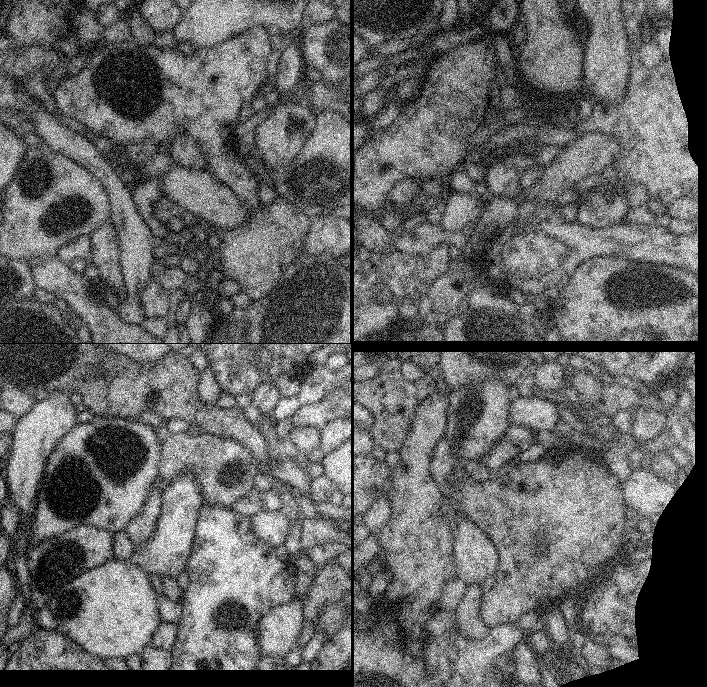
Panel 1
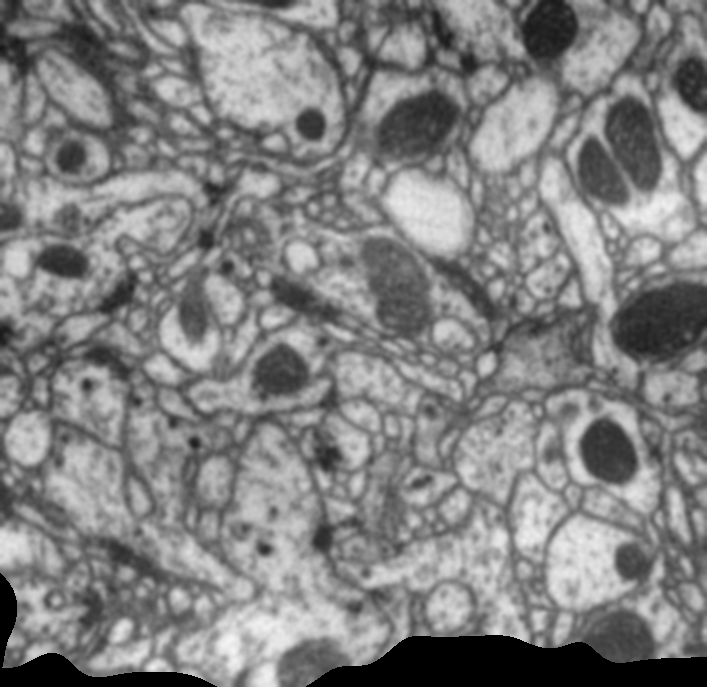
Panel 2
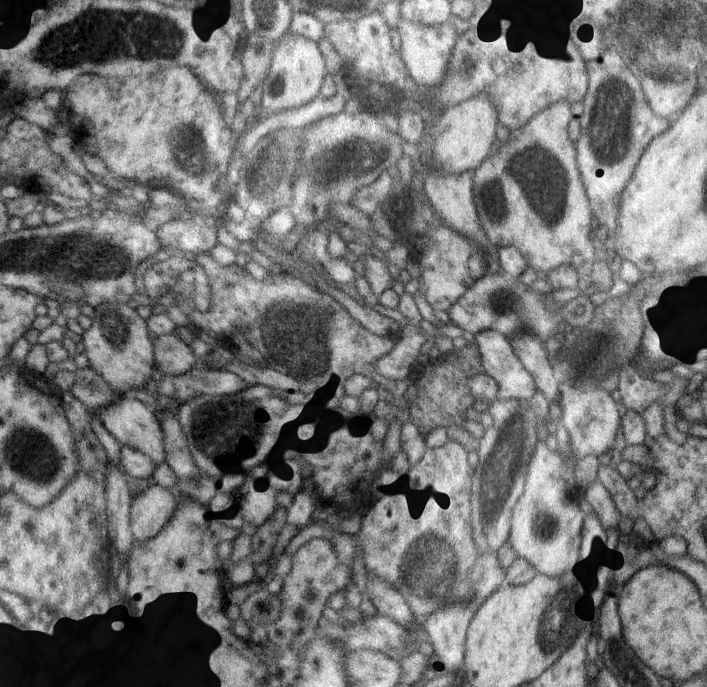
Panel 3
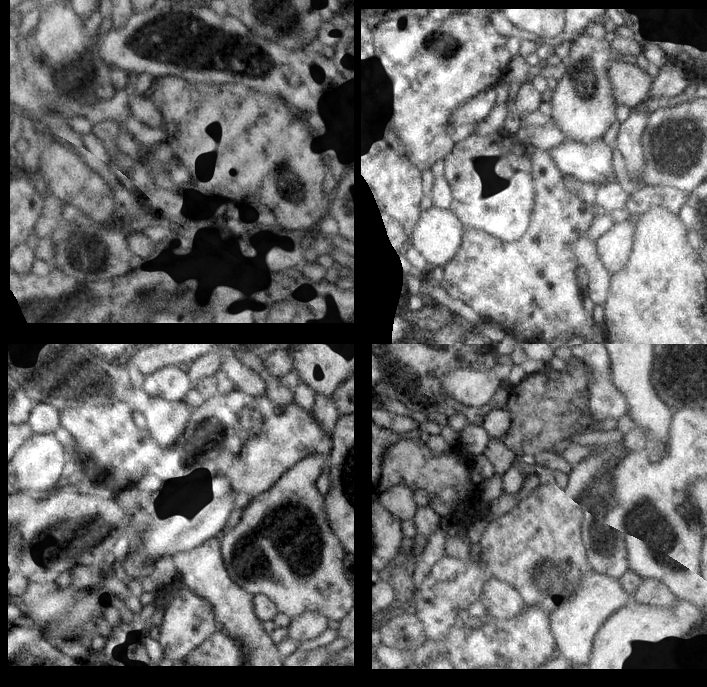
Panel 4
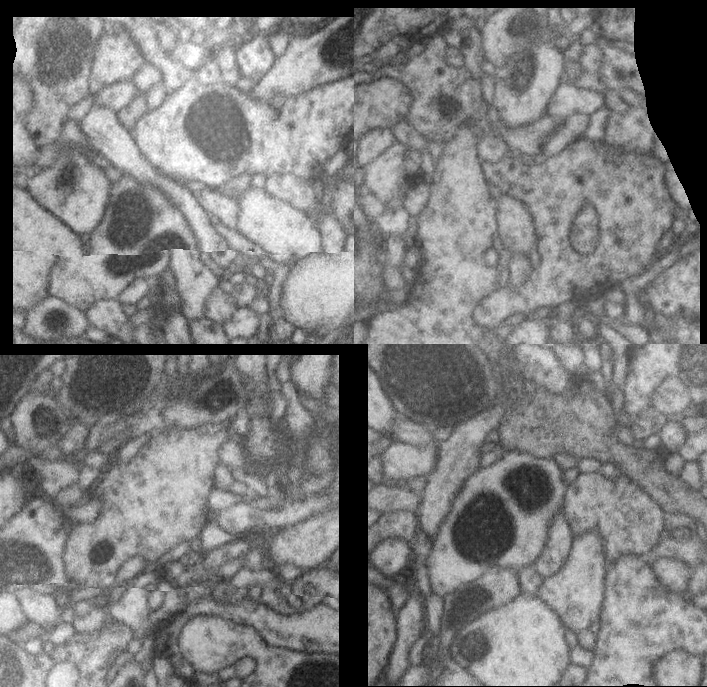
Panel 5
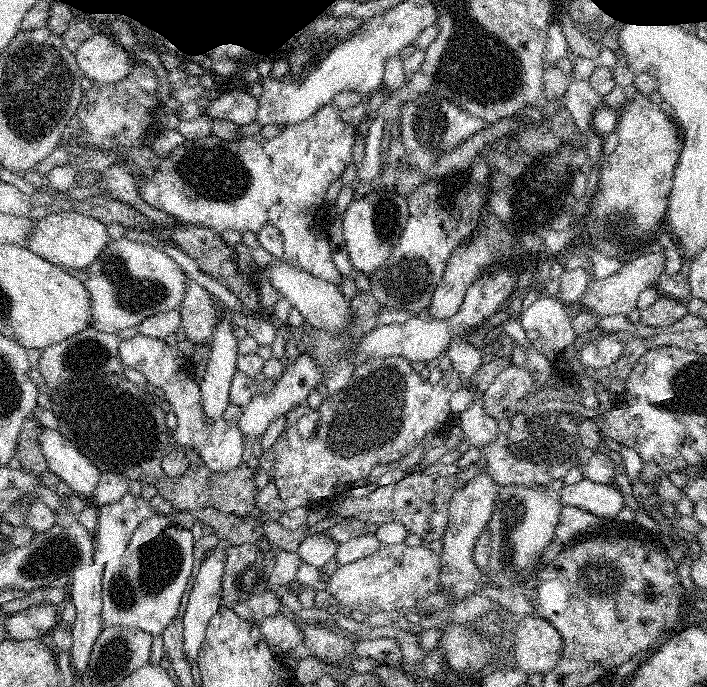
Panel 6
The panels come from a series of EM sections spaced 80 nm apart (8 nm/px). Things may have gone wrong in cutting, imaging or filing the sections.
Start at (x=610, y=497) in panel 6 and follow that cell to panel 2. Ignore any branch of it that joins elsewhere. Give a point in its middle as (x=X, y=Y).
(x=159, y=368)

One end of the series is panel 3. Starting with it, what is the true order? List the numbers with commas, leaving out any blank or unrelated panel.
3, 4, 2, 5, 1, 6

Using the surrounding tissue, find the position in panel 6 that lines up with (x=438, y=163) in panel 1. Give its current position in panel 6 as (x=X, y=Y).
(x=519, y=264)

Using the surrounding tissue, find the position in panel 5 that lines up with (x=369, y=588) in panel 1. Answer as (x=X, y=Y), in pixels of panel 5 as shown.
(x=414, y=272)

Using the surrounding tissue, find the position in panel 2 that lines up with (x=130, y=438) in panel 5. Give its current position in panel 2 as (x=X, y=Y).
(x=294, y=19)

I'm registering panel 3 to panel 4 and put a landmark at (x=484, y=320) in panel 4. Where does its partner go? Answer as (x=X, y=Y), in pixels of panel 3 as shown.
(x=11, y=599)

